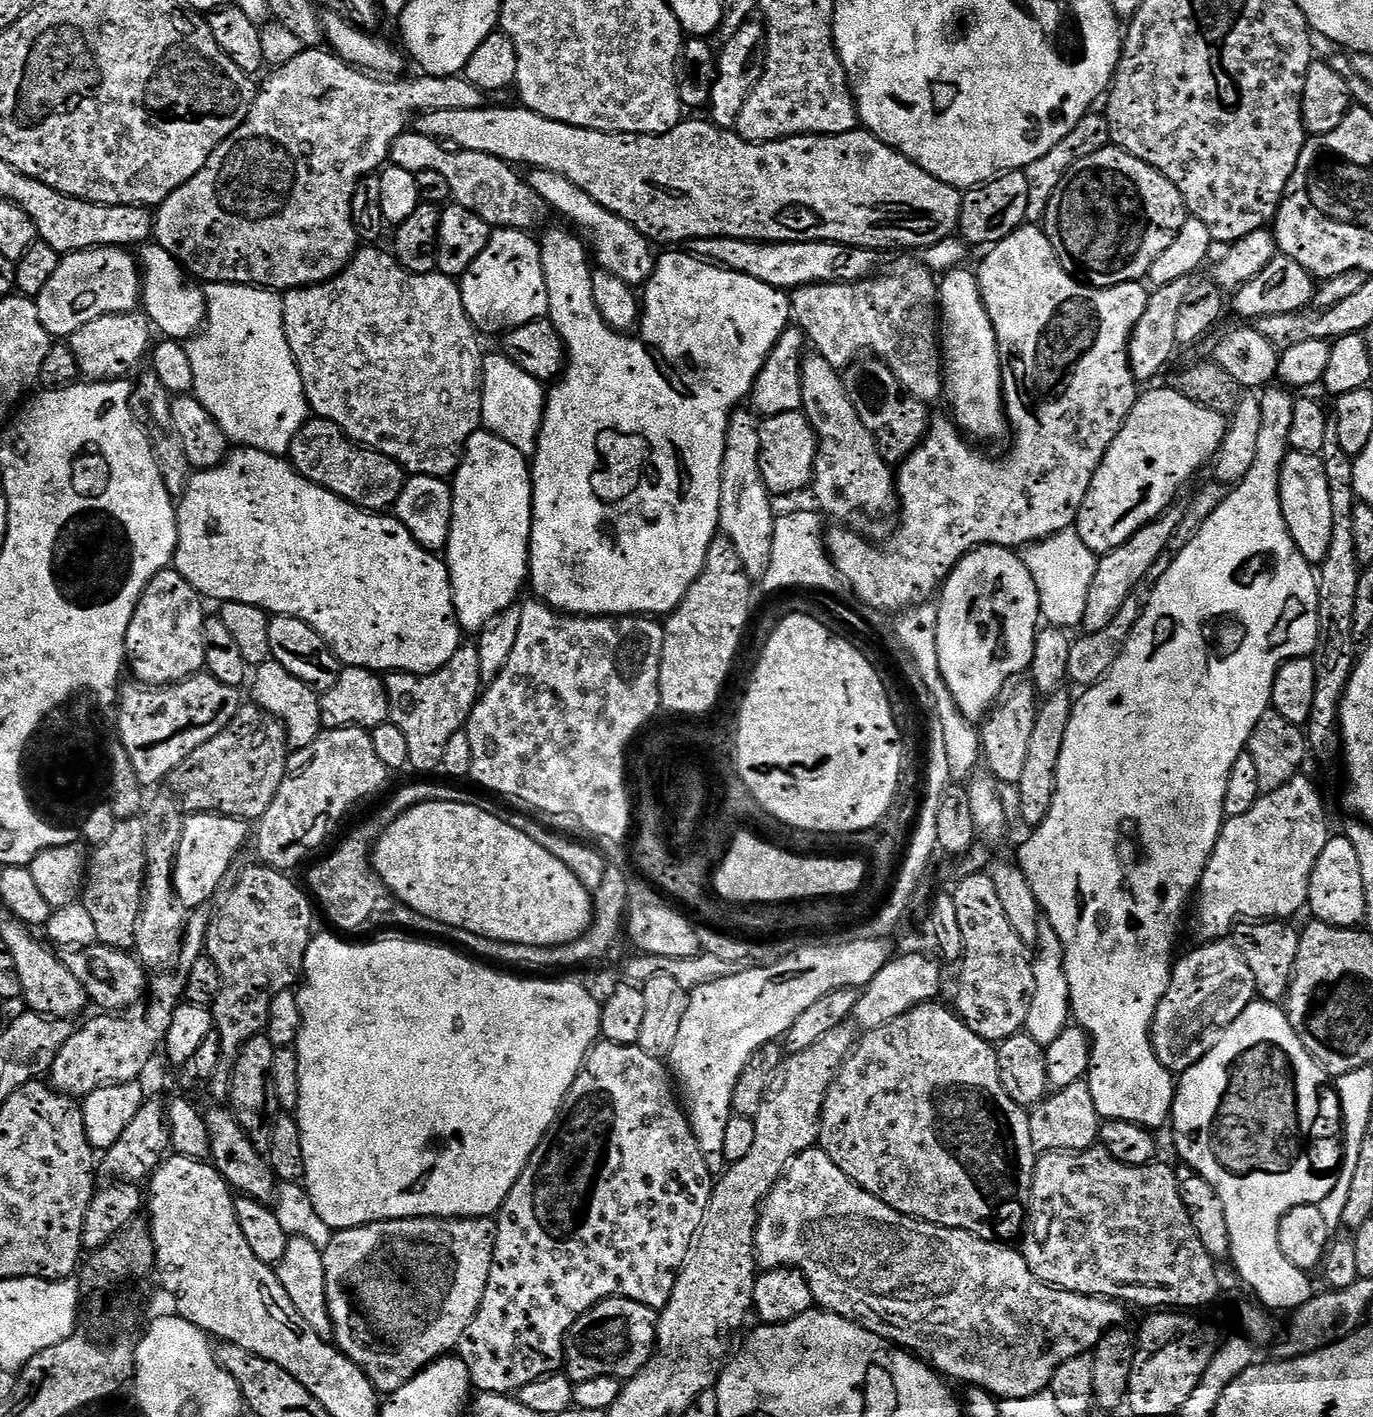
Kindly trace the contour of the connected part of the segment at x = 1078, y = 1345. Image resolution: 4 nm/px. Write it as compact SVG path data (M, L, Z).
M819 1146L808 1148L802 1154L795 1156L758 1209L754 1233L754 1259L757 1265L764 1270L782 1267L795 1270L797 1273L804 1272L803 1283L807 1284L808 1293L823 1311L841 1316L843 1320L851 1320L853 1324L865 1328L873 1337L891 1342L897 1349L915 1354L949 1381L961 1380L964 1384L972 1384L968 1386L989 1392L997 1401L1025 1400L1031 1396L1041 1395L1054 1378L1054 1370L1058 1370L1062 1362L1070 1362L1070 1358L1083 1356L1089 1350L1095 1349L1101 1343L1100 1338L1115 1324L1120 1324L1124 1320L1126 1308L1123 1303L1106 1300L1103 1296L1079 1296L1076 1292L1062 1292L1059 1288L1049 1288L1047 1284L1033 1280L1028 1270L1028 1263L1017 1249L1016 1252L1012 1249L1012 1246L1001 1246L996 1242L981 1240L966 1232L951 1230L919 1232L916 1228L895 1228L892 1224L875 1224L874 1221L867 1220L856 1212L848 1212L844 1196L850 1195L851 1192L854 1192L852 1181L841 1174L838 1166L832 1164L831 1158Z

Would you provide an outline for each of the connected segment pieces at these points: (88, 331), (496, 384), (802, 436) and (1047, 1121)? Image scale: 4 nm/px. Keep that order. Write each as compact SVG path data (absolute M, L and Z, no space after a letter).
M143 314L103 316L78 330L70 337L70 349L76 359L76 371L85 381L103 382L127 377L150 352L150 325Z
M503 354L485 355L480 370L480 418L483 427L521 454L535 449L536 435L544 420L546 388L543 383L506 359Z
M797 410L761 419L758 424L758 466L762 482L773 497L800 492L812 483L816 442L803 411Z
M1087 1083L1072 1084L1069 1088L1061 1088L1045 1095L1039 1104L1031 1109L1028 1116L1028 1140L1040 1154L1084 1154L1092 1143L1097 1143L1098 1133L1102 1127L1101 1117L1096 1115L1096 1107L1092 1104L1092 1095L1088 1092Z

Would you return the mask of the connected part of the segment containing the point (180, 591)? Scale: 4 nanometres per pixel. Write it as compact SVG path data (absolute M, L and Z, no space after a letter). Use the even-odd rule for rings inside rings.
M175 570L159 572L148 583L134 610L134 618L130 618L130 630L126 630L124 643L127 671L132 671L144 683L141 685L179 684L204 668L206 613L200 609L200 603L196 589Z

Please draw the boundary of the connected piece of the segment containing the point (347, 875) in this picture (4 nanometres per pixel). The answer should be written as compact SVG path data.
M408 784L400 788L377 812L372 812L325 860L320 860L308 872L307 891L311 899L324 911L324 916L337 928L337 933L348 938L360 938L371 928L388 928L406 916L405 909L390 895L380 882L370 859L372 849L380 835L406 810L425 803L424 788L420 784Z

